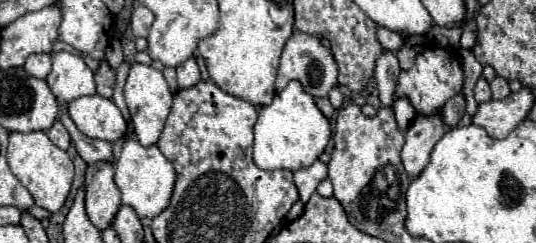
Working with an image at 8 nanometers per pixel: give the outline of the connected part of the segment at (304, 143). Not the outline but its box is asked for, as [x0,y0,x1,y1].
[254,82,330,170]

